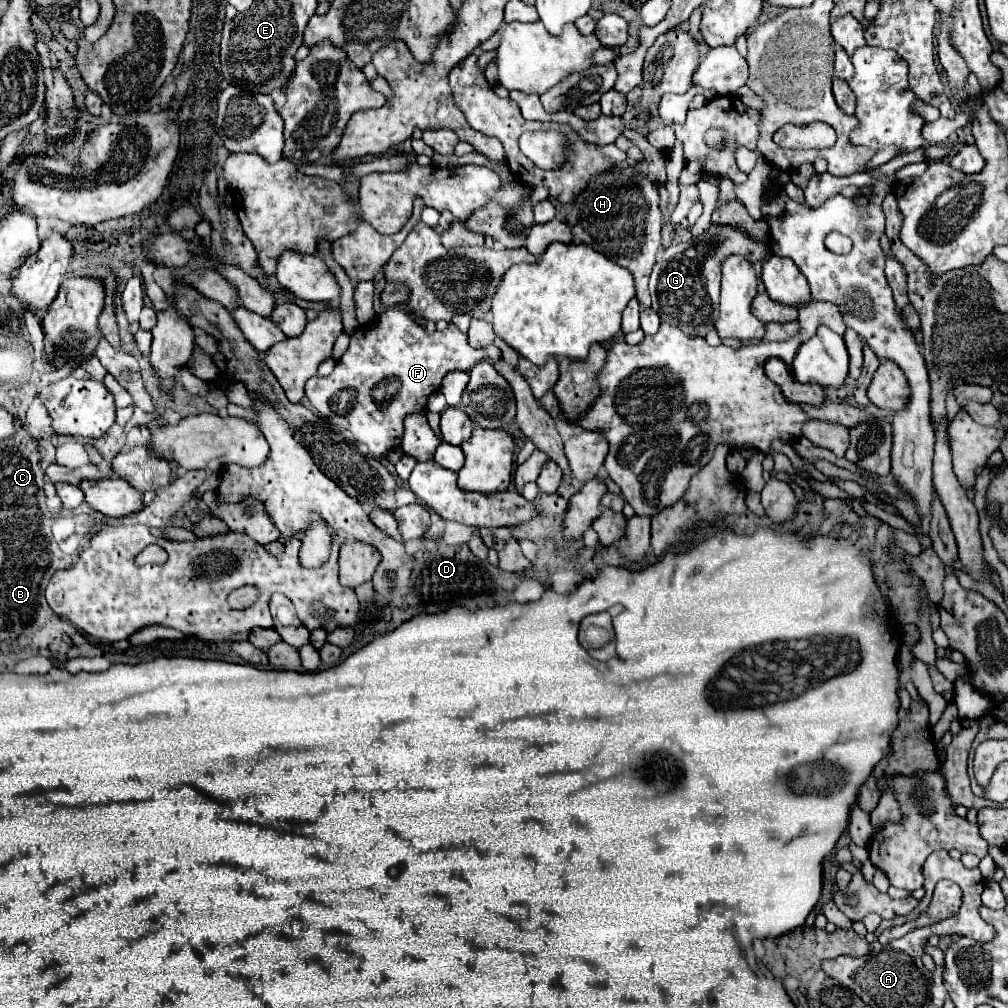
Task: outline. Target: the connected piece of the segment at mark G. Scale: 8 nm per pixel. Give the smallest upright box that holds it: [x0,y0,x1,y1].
[649,225,767,337]

